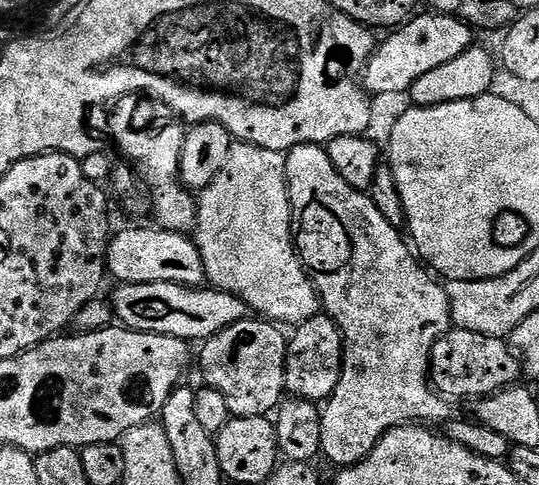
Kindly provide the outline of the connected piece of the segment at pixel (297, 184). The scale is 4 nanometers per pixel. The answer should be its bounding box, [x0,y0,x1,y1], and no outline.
[286,144,460,468]

